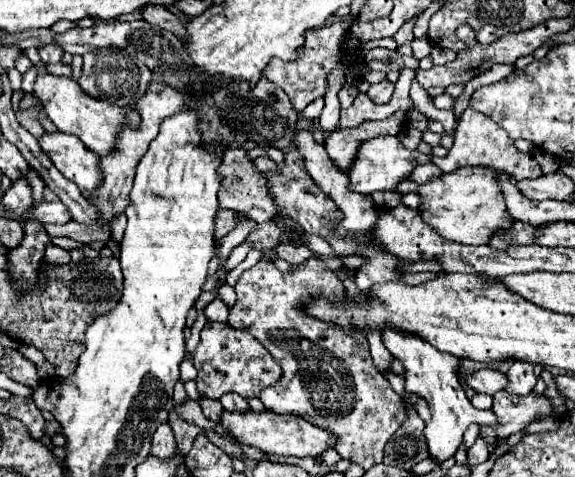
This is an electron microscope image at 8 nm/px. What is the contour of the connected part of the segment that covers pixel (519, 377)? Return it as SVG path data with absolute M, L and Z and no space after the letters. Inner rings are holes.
M513 361L511 363L511 369L507 371L507 387L505 391L511 393L511 395L529 395L537 383L537 377L533 373L533 365L531 363L519 363L519 361Z

